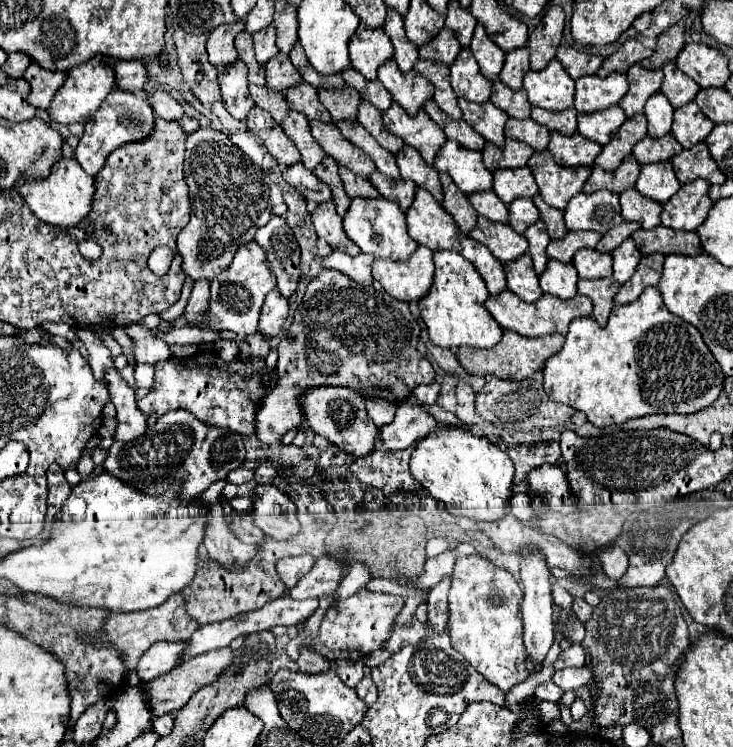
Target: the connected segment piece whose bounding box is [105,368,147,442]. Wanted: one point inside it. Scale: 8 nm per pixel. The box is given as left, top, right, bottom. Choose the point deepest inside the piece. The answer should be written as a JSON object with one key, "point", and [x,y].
{"point":[131,423]}

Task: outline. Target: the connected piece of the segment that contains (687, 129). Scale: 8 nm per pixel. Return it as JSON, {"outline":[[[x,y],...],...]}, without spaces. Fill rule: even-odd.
{"outline":[[[689,102],[675,110],[675,120],[671,134],[683,148],[691,148],[697,142],[703,142],[713,128],[713,122],[705,118],[705,114],[699,110],[695,102]]]}

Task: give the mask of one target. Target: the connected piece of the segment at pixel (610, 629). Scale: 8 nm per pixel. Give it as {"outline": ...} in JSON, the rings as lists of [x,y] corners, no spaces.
{"outline":[[[617,588],[605,594],[599,606],[595,606],[585,628],[585,664],[597,674],[597,682],[601,682],[601,696],[595,702],[601,726],[619,724],[625,728],[637,722],[649,730],[679,708],[675,674],[683,664],[691,640],[681,608],[669,588]]]}

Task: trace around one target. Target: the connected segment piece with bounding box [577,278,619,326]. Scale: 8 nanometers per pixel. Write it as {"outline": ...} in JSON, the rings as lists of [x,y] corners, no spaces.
{"outline":[[[613,278],[579,280],[577,290],[579,290],[579,294],[591,298],[593,318],[599,322],[599,326],[605,326],[607,318],[609,318],[609,312],[613,308],[613,298],[619,292],[619,284]]]}

